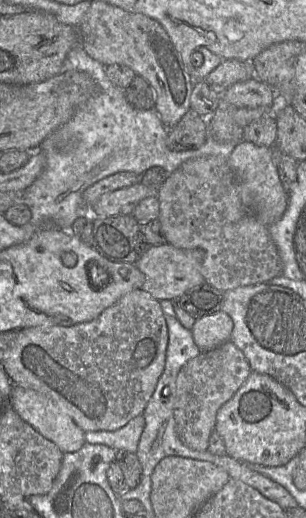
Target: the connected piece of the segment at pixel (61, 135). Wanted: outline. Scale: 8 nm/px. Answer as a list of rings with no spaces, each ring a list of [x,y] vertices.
[[[80,44],[74,46],[64,60],[62,72],[72,70],[86,72],[97,84],[97,94],[81,104],[70,121],[50,134],[38,147],[46,156],[45,167],[37,179],[19,193],[19,202],[25,204],[32,214],[29,223],[42,225],[52,223],[56,228],[69,230],[78,215],[81,215],[86,209],[83,204],[84,191],[101,179],[118,172],[132,172],[141,176],[151,167],[161,167],[171,174],[184,162],[207,156],[218,155],[229,159],[239,143],[218,142],[208,137],[206,143],[197,150],[171,151],[166,144],[169,130],[162,124],[157,112],[154,109],[138,110],[134,108],[128,102],[124,89],[118,88],[109,81],[105,68],[106,66],[102,63],[91,58]]]

